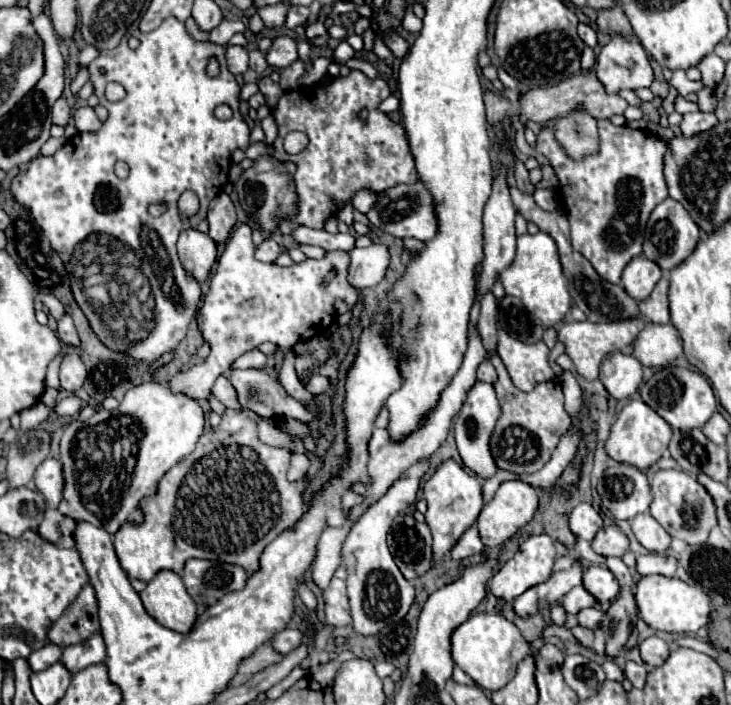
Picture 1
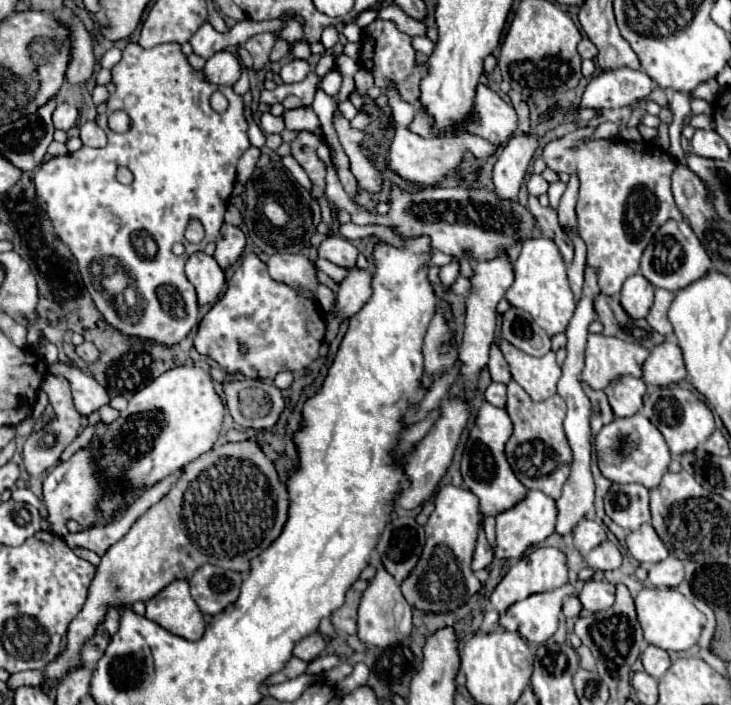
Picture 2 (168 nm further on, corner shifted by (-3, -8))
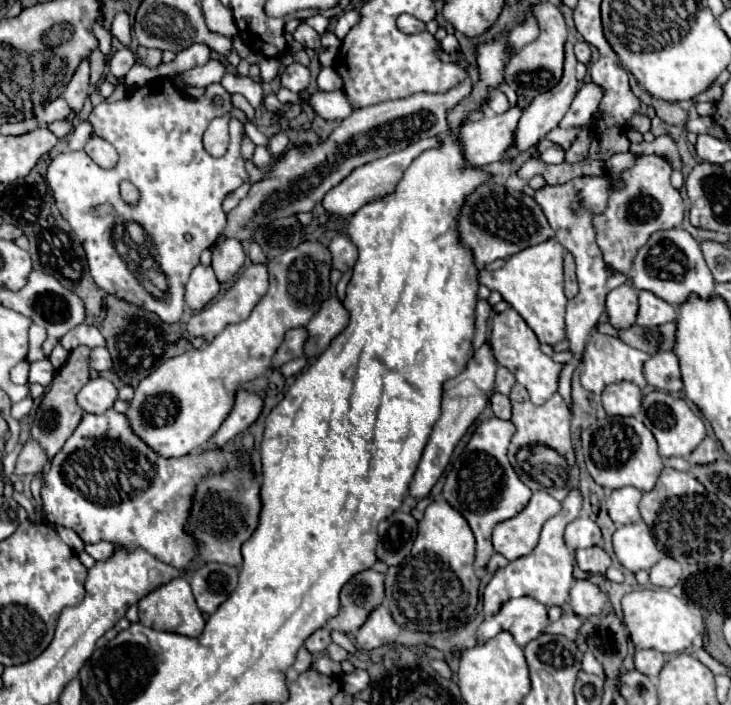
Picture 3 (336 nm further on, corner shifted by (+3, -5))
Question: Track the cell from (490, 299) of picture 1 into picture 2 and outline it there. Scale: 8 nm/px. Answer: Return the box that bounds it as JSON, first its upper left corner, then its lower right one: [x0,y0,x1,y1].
[488,342,512,384]

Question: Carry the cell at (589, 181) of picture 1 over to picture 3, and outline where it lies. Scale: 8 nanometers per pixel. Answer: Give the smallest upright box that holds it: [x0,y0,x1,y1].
[594,155,684,273]

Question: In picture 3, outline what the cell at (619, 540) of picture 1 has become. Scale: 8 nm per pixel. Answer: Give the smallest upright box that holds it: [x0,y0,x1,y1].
[576,547,610,575]

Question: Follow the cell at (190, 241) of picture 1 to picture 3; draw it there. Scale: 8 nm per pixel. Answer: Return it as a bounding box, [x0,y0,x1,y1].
[186,265,220,311]

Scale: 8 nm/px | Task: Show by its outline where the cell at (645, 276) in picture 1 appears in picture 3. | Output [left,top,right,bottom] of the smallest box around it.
[606,285,638,329]

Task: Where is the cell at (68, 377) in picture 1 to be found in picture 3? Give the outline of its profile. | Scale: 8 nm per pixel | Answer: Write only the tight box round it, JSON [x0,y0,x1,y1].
[78,377,118,415]

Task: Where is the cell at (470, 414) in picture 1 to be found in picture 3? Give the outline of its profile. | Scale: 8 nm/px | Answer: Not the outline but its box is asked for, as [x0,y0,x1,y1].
[442,417,532,569]

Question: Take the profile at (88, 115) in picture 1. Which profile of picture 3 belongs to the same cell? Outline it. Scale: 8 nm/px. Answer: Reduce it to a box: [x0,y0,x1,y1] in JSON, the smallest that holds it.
[84,135,118,169]

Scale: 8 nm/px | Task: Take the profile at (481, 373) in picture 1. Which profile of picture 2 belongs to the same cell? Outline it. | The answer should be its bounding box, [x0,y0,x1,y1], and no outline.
[484,382,506,408]

